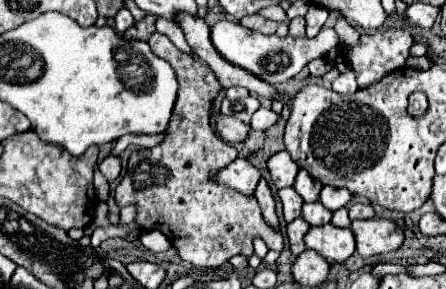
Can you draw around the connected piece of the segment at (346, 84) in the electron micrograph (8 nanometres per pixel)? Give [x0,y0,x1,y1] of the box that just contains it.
[331,71,359,95]

